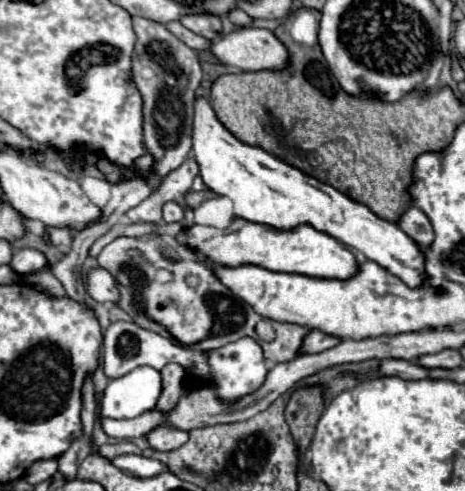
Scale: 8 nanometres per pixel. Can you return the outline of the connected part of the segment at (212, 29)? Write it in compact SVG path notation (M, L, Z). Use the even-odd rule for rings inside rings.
M182 16L180 24L208 40L218 40L218 36L222 36L222 22L218 16Z

